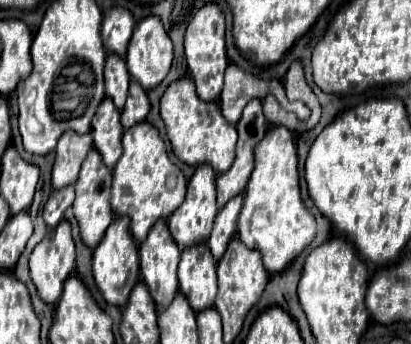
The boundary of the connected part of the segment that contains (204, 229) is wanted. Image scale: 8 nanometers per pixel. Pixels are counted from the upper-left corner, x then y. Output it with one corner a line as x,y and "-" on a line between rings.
199,165
187,185
183,205
167,221
179,249
205,243
211,235
215,215
215,171
209,165

